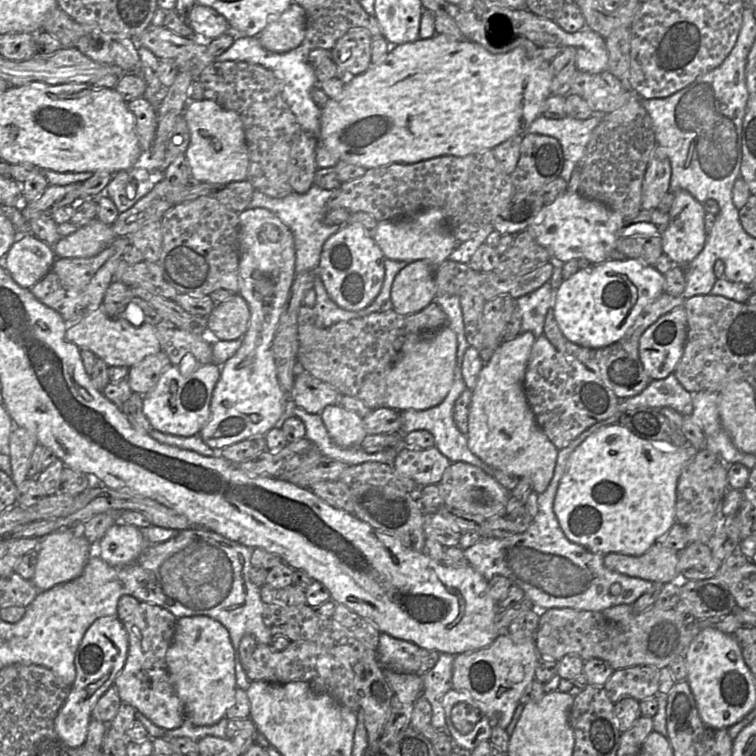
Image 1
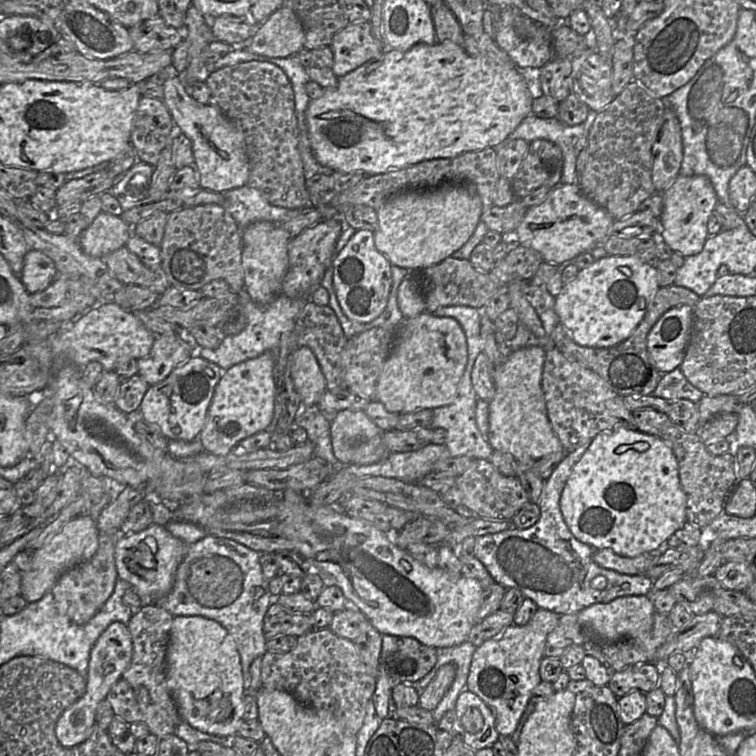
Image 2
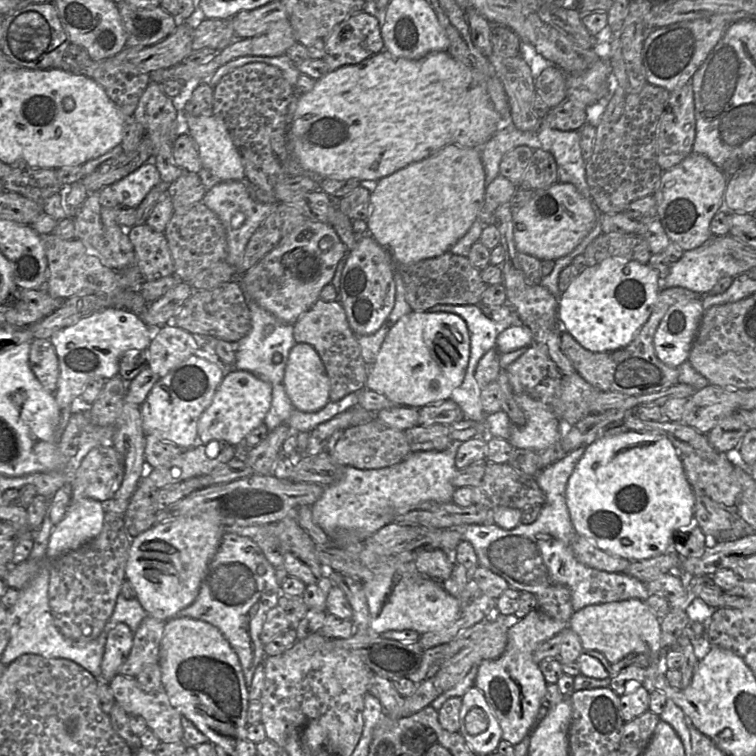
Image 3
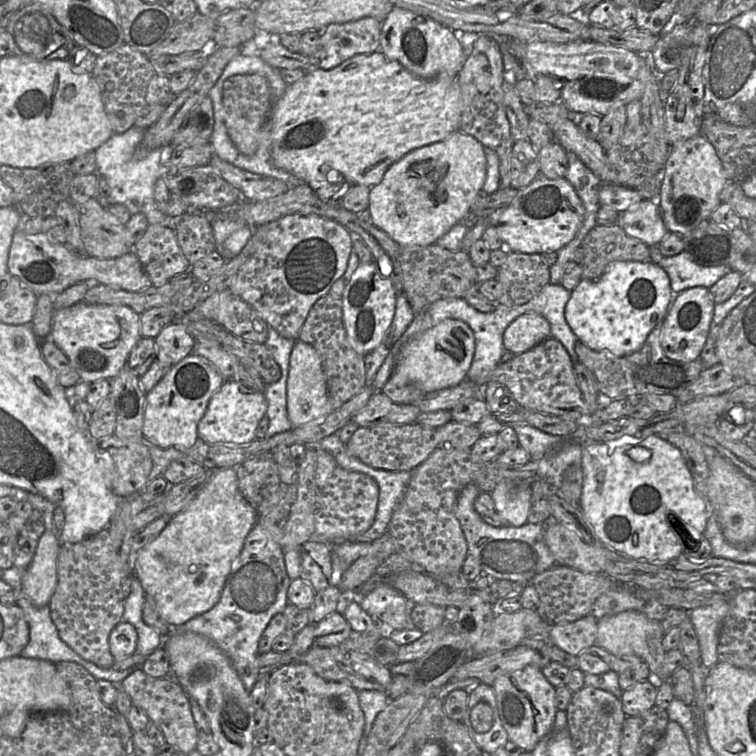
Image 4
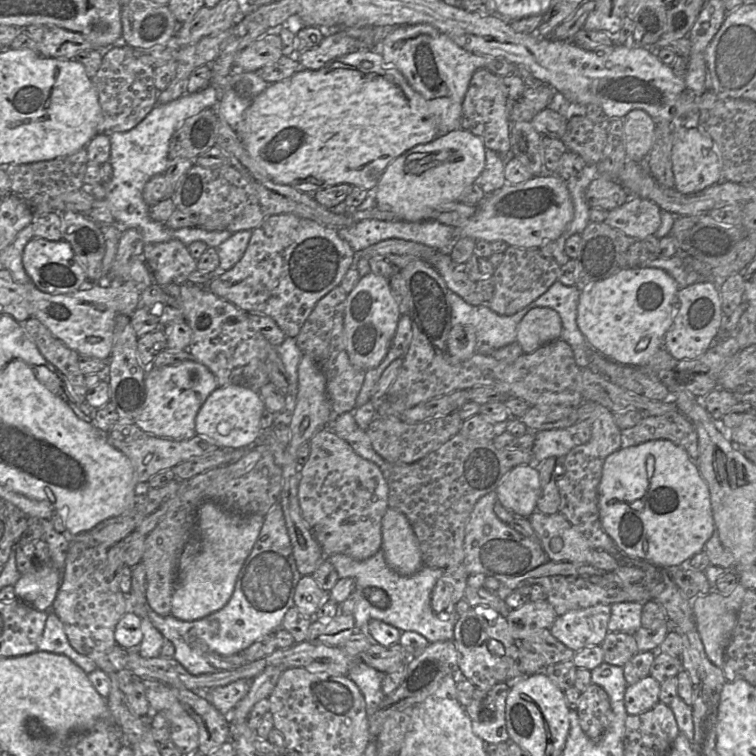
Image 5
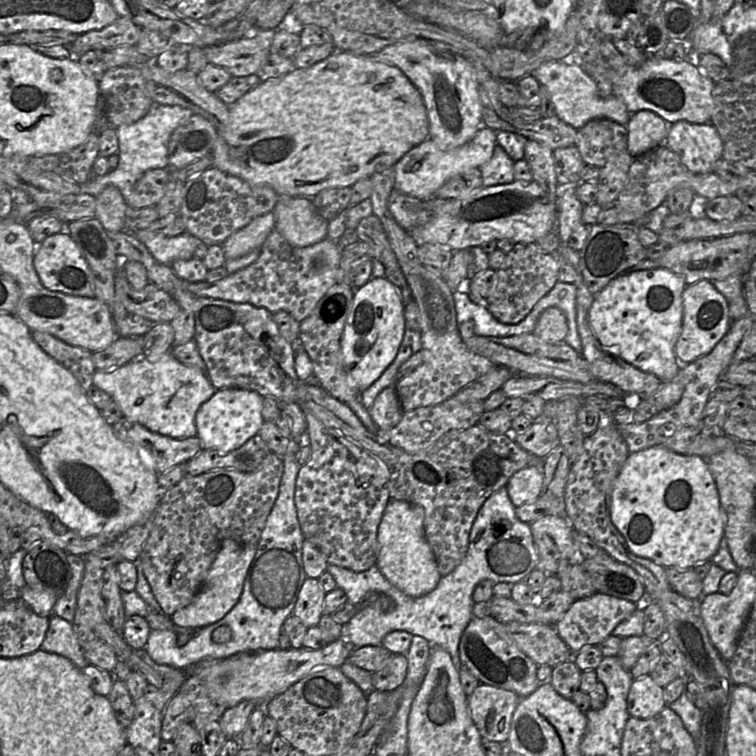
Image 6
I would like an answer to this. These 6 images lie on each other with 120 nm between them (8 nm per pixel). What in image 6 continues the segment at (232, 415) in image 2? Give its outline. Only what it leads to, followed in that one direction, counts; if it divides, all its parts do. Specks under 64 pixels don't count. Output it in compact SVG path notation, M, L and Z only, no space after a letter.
M241 388L216 390L213 396L199 407L195 416L196 436L201 441L202 449L230 452L259 434L264 422L263 397L255 391Z

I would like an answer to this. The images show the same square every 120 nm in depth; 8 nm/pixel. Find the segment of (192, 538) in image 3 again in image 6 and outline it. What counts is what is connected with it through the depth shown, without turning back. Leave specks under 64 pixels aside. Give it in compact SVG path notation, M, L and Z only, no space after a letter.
M231 538L223 540L192 602L171 616L174 623L182 627L202 628L222 619L239 601L256 549L257 545L243 545Z

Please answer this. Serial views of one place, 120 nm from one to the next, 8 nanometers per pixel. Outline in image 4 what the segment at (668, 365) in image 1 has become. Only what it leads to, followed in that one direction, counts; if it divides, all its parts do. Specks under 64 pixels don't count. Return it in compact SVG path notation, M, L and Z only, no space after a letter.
M693 287L679 293L662 325L661 348L671 360L692 362L699 358L713 320L715 302L708 288Z

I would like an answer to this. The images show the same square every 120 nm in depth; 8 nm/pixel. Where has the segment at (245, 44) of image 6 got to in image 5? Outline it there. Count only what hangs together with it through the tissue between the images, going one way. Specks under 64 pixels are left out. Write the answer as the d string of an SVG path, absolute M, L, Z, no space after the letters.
M264 34L240 53L233 72L257 72L259 69L275 63L282 55L280 36Z

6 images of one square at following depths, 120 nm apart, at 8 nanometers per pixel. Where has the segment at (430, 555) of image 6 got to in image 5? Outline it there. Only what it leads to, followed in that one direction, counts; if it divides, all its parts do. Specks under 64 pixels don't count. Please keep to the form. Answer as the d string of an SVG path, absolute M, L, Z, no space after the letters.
M388 507L382 519L382 546L387 564L401 575L412 575L423 565L419 543L407 517Z

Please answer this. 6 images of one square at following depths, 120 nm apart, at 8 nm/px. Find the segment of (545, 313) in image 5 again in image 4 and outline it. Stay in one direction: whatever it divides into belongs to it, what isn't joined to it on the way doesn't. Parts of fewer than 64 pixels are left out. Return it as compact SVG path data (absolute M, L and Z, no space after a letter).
M526 313L506 328L503 334L503 346L515 355L524 353L542 341L550 338L549 322L541 315Z

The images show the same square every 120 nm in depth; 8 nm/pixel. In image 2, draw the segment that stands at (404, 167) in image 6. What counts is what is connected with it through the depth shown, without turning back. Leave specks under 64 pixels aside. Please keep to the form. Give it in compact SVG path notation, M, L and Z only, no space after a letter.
M444 183L431 189L400 191L377 209L376 249L394 266L418 272L461 248L471 237L482 214L474 186Z

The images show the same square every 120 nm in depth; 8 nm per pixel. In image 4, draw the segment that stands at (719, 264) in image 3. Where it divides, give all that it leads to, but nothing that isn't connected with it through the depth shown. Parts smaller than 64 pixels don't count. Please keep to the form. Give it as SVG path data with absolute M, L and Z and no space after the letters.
M682 251L676 256L663 257L656 265L667 273L671 291L676 294L693 287L709 289L731 271L729 267L724 265L700 266L686 251Z

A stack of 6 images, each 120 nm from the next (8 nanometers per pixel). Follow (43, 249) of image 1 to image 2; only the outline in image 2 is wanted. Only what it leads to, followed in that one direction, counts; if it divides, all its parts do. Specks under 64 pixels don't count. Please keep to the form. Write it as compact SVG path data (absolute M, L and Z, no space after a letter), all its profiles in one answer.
M35 249L27 252L20 281L30 294L46 289L57 275L55 263L49 256Z

